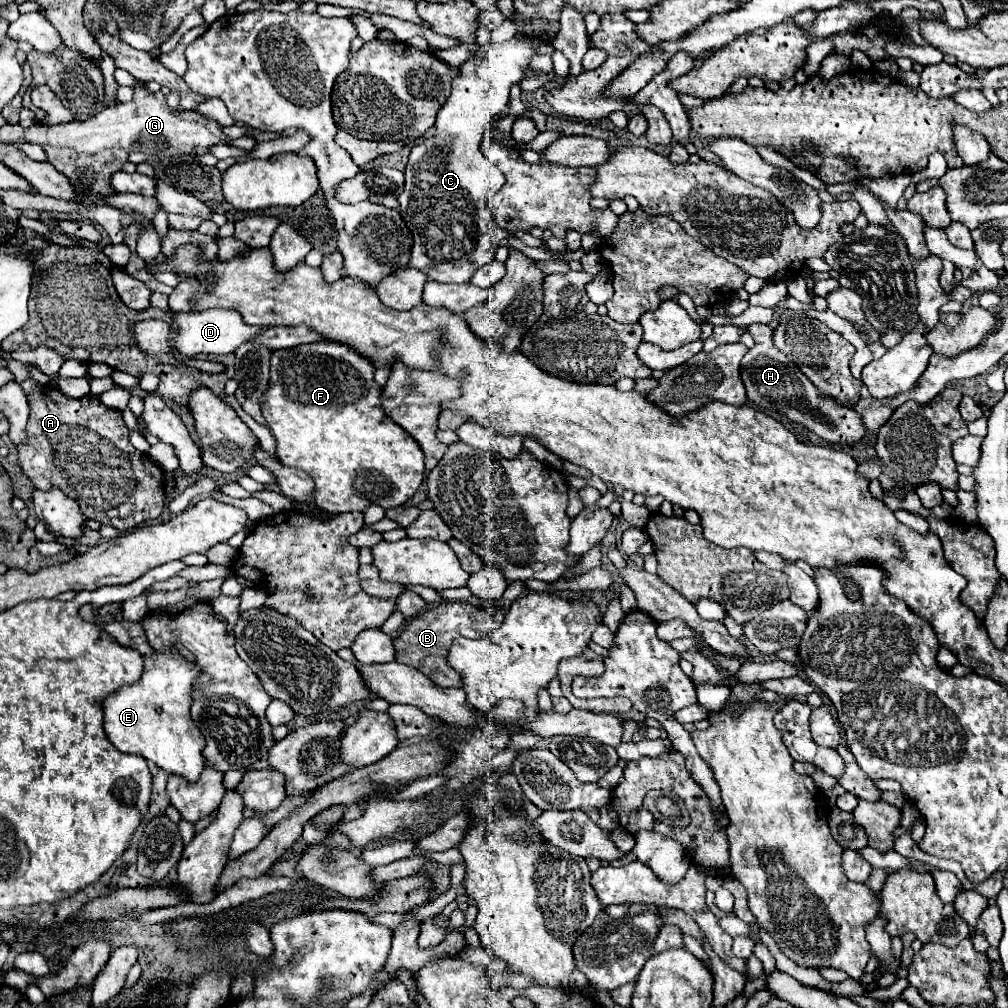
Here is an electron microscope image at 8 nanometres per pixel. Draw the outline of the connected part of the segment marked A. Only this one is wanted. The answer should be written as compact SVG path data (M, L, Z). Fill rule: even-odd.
M40 386L28 394L28 402L28 442L18 448L18 464L38 490L60 488L68 498L78 502L82 514L88 520L98 520L100 524L114 526L120 532L128 532L142 522L150 522L162 516L166 498L162 480L164 470L130 444L122 412L106 408L98 398L68 398L56 386Z

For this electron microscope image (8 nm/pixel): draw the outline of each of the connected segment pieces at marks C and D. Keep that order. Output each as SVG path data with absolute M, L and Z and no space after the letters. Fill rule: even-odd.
M518 12L510 14L510 20L516 26L514 38L502 44L492 44L492 42L482 44L480 50L462 64L460 74L452 80L452 94L438 112L438 120L434 124L436 126L434 136L422 140L422 144L416 144L408 158L408 166L404 172L406 184L398 196L398 204L400 204L398 210L414 236L410 266L422 270L434 282L456 282L456 284L470 282L472 274L484 264L488 264L494 258L498 246L508 238L508 232L500 228L496 222L492 222L492 214L488 212L488 204L486 204L488 198L504 184L504 174L498 172L498 168L492 166L490 160L482 154L480 142L488 122L494 116L500 116L502 110L508 106L510 88L524 78L530 60L538 54L536 42L544 36L548 24L546 18L528 18ZM522 22L532 28L532 36L528 36L520 28Z
M212 308L204 312L174 312L172 314L178 334L176 334L176 348L184 356L194 356L194 354L230 354L234 352L240 344L248 342L256 332L264 332L260 326L248 326L244 324L240 312L236 310L224 310L224 308Z

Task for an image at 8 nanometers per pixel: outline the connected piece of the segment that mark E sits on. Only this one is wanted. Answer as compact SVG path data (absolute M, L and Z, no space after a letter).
M174 650L146 656L140 682L124 686L104 700L104 732L114 748L124 754L140 754L166 774L178 774L188 782L196 782L204 770L202 750L206 744L190 716L192 686L198 672L196 664L186 662Z

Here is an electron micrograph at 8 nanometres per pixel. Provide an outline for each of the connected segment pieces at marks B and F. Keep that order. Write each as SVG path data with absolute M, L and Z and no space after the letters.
M442 602L436 608L426 610L424 614L420 614L418 618L414 618L412 622L408 622L398 638L396 638L396 660L400 664L418 668L424 676L428 676L436 686L440 688L450 688L450 686L460 686L460 676L458 672L454 672L448 662L448 650L452 646L452 642L462 636L462 638L482 638L486 636L490 630L496 630L502 620L504 620L506 612L504 608L500 608L494 616L488 616L480 606L474 606L470 602Z
M316 342L316 344L304 344L298 348L290 348L290 350L274 350L272 352L272 384L268 386L268 390L264 392L264 398L262 398L262 416L266 418L266 424L272 432L272 436L276 438L276 456L284 466L300 468L300 470L308 472L308 476L312 476L312 480L316 482L316 494L314 494L316 506L320 506L322 510L326 510L330 514L364 512L372 504L380 504L384 510L404 506L406 500L416 494L416 490L420 488L420 484L424 480L424 452L422 452L420 444L406 430L402 430L398 424L394 424L384 414L384 410L380 408L380 392L382 392L382 388L374 382L372 362L346 344Z

